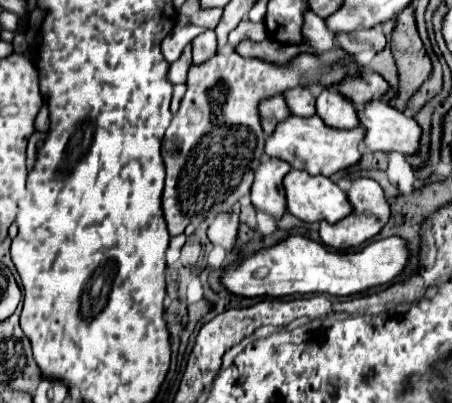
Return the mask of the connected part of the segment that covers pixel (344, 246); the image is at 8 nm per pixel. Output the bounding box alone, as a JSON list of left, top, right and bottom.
[320,178,390,250]

